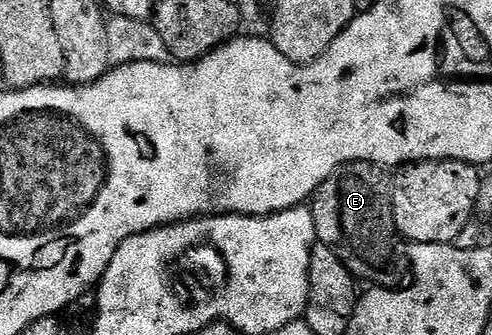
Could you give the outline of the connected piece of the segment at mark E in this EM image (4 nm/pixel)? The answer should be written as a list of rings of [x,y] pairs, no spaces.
[[[345,163],[316,190],[310,200],[310,210],[314,217],[317,240],[332,247],[361,280],[369,279],[369,284],[378,287],[400,289],[409,282],[413,274],[412,252],[408,240],[396,227],[390,187],[387,182],[384,184],[384,179],[379,173],[381,174],[370,163]]]

